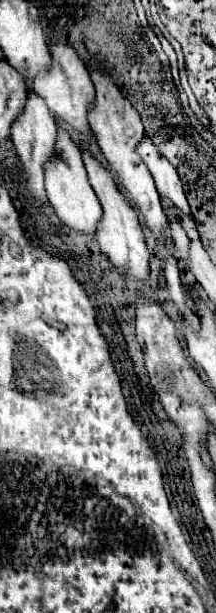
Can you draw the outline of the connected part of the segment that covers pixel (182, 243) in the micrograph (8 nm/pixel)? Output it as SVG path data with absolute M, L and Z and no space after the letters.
M176 221L170 223L170 231L172 231L172 239L174 239L174 243L178 247L178 253L180 253L178 259L182 263L186 263L188 261L188 237L186 237L184 229L180 227L180 223L176 223Z

